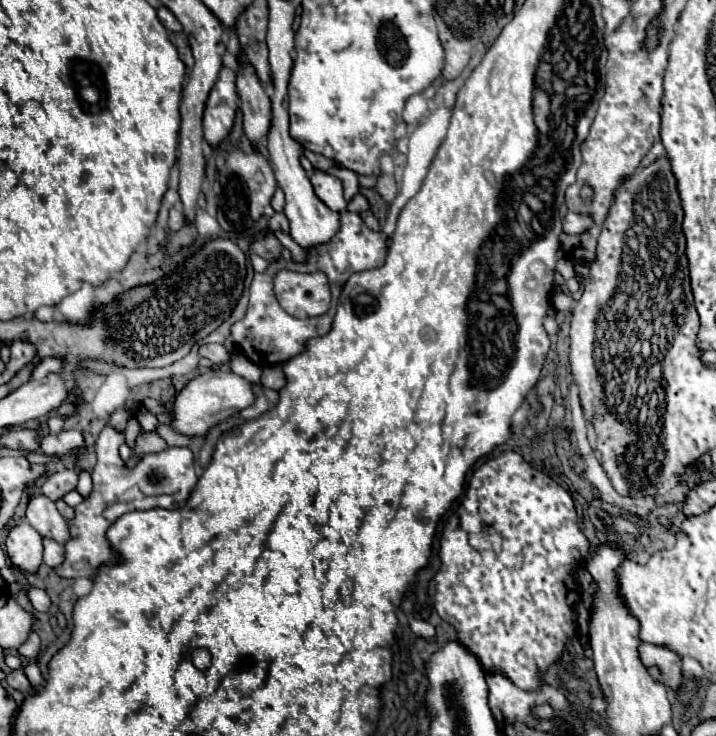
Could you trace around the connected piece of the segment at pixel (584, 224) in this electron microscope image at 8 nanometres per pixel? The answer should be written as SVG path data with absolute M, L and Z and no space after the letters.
M569 212L563 220L563 232L565 234L583 234L591 224L591 216L589 214L577 214L577 212Z

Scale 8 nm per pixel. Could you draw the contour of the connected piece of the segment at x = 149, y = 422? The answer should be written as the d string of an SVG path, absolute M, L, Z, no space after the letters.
M143 412L137 416L137 422L139 422L139 428L141 432L153 432L157 428L157 416L151 414L151 412Z

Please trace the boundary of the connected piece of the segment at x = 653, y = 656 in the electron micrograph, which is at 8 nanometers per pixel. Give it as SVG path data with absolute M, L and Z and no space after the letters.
M649 642L639 644L639 660L647 666L647 672L657 682L665 684L671 690L679 690L683 676L681 676L681 656L665 646L655 646Z

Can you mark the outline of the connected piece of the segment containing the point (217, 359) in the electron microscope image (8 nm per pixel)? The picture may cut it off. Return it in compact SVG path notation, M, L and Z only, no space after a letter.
M203 344L199 348L199 354L203 358L209 358L217 366L223 366L231 360L231 352L227 352L227 348L223 344Z

